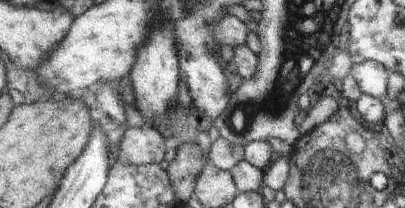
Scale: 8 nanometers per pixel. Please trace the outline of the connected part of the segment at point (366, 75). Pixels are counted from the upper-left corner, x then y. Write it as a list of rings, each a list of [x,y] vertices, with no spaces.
[[[375,61],[353,65],[351,76],[358,81],[360,90],[367,94],[379,98],[381,102],[387,100],[387,86],[389,84],[389,71]]]

